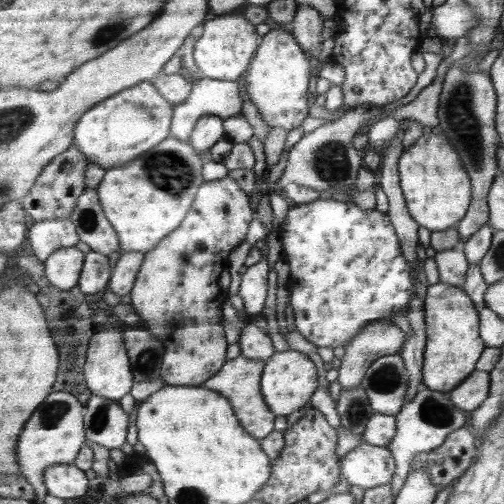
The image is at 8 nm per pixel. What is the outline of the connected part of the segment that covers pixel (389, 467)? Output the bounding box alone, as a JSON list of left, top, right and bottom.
[343,438,395,488]

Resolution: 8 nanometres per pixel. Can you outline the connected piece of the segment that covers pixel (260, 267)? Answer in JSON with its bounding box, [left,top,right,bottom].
[239,258,268,316]

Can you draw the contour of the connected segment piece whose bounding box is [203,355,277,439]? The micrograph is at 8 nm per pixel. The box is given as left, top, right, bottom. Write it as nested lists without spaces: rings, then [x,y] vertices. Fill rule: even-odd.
[[[240,355],[234,360],[229,360],[214,378],[203,384],[204,387],[216,390],[231,398],[238,421],[244,423],[244,430],[248,434],[261,439],[274,430],[274,418],[277,418],[277,416],[274,416],[275,411],[272,411],[271,407],[266,405],[260,390],[260,382],[265,366],[264,360],[246,358]]]

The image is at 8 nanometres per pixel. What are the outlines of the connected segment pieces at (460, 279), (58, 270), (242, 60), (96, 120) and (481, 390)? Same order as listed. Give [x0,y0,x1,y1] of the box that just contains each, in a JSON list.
[[432,247,470,287],[46,246,87,290],[194,13,258,81],[75,81,175,168],[451,370,491,411]]

